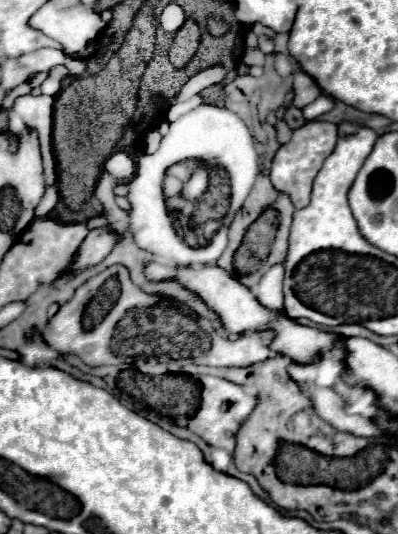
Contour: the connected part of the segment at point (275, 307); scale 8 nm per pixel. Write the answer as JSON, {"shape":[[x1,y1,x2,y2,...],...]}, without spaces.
{"shape":[[278,264,270,268,262,280,252,288,258,302,268,308,270,312,284,314,284,298,282,298,282,276,284,276,284,266]]}

